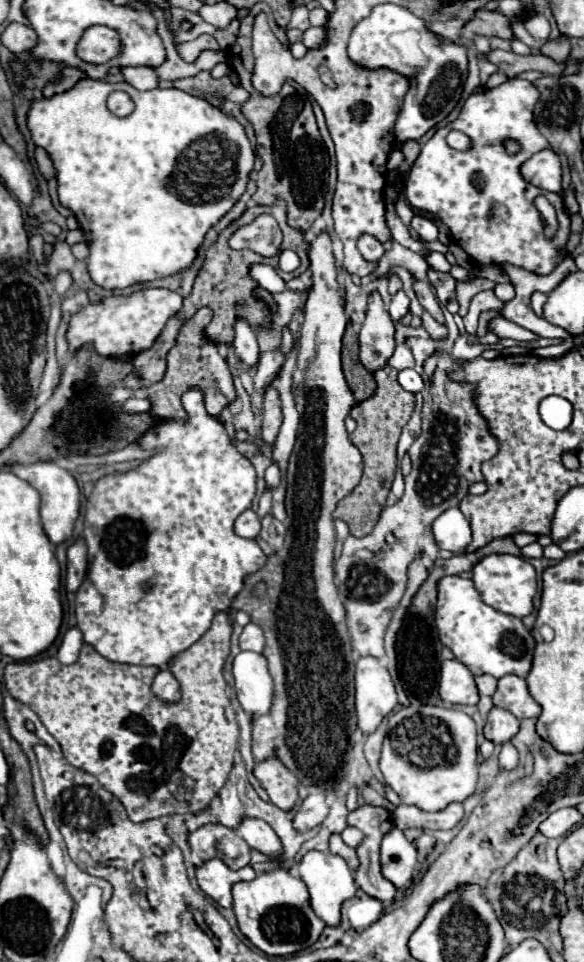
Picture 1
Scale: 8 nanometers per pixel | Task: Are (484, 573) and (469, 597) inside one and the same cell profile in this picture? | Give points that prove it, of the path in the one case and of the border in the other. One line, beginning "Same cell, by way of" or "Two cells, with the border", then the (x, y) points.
Two cells, with the border (471, 580), (480, 594), (480, 599), (485, 604), (506, 614)

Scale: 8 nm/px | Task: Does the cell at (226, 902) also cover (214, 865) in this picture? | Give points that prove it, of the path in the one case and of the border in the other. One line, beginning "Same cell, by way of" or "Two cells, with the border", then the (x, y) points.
Same cell, by way of (227, 899)

